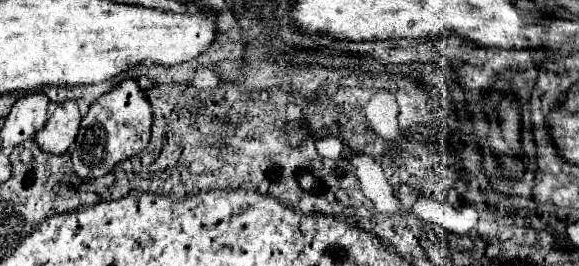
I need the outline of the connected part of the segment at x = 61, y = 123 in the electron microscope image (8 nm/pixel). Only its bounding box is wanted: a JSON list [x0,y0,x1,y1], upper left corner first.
[35,99,81,153]

